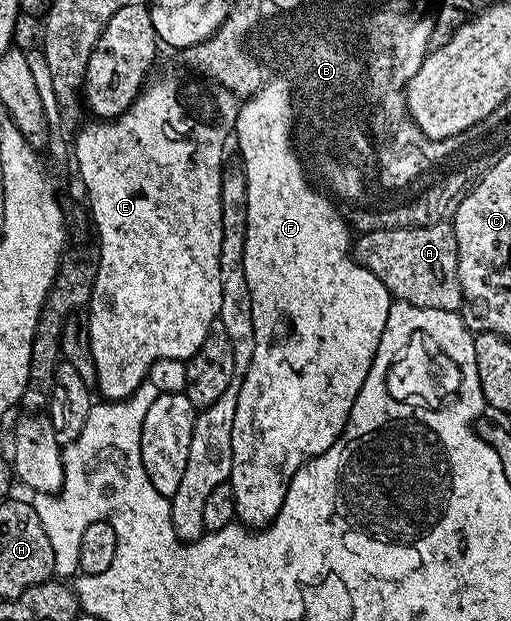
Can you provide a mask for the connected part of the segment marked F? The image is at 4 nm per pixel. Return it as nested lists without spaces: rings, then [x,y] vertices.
[[[268,79],[263,87],[243,103],[243,109],[235,120],[235,136],[239,139],[239,152],[243,155],[241,167],[247,179],[247,225],[245,226],[245,282],[249,282],[249,294],[253,302],[253,358],[249,362],[249,370],[243,375],[241,394],[237,394],[237,414],[233,414],[233,466],[229,481],[235,499],[235,514],[238,523],[251,530],[262,530],[275,519],[281,510],[281,502],[285,502],[287,483],[297,474],[302,464],[315,456],[325,454],[333,442],[342,434],[347,425],[349,414],[353,410],[353,402],[365,386],[365,378],[373,366],[373,358],[377,354],[377,346],[381,342],[381,334],[385,330],[385,322],[389,318],[389,310],[393,303],[390,290],[383,285],[381,278],[360,266],[353,255],[353,232],[345,216],[339,213],[340,205],[326,191],[318,192],[307,181],[307,172],[303,169],[304,161],[293,143],[293,121],[295,108],[292,103],[292,85],[286,79]]]

